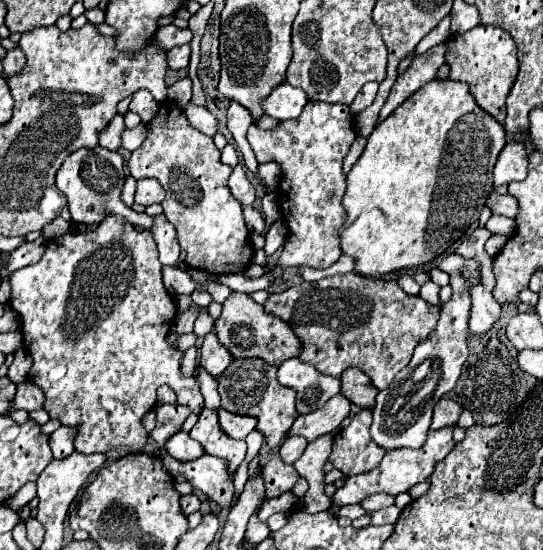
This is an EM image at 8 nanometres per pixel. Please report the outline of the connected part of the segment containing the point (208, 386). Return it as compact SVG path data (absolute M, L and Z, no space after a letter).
M202 366L196 368L196 378L198 378L198 382L200 382L200 390L202 390L202 394L204 394L206 408L218 412L218 410L220 410L220 394L218 394L218 384L216 384L216 380L214 380Z

